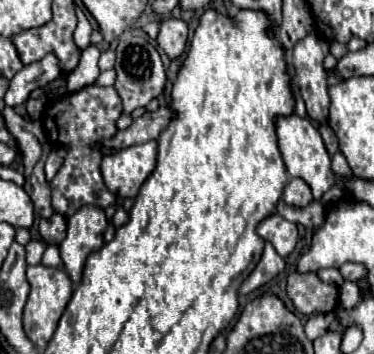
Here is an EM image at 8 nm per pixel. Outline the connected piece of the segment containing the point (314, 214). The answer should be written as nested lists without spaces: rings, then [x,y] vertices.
[[[279,199],[277,213],[287,221],[301,223],[303,227],[309,227],[309,229],[319,229],[325,221],[325,207],[319,201],[311,201],[307,207],[293,207],[293,205],[287,205],[283,199]]]

